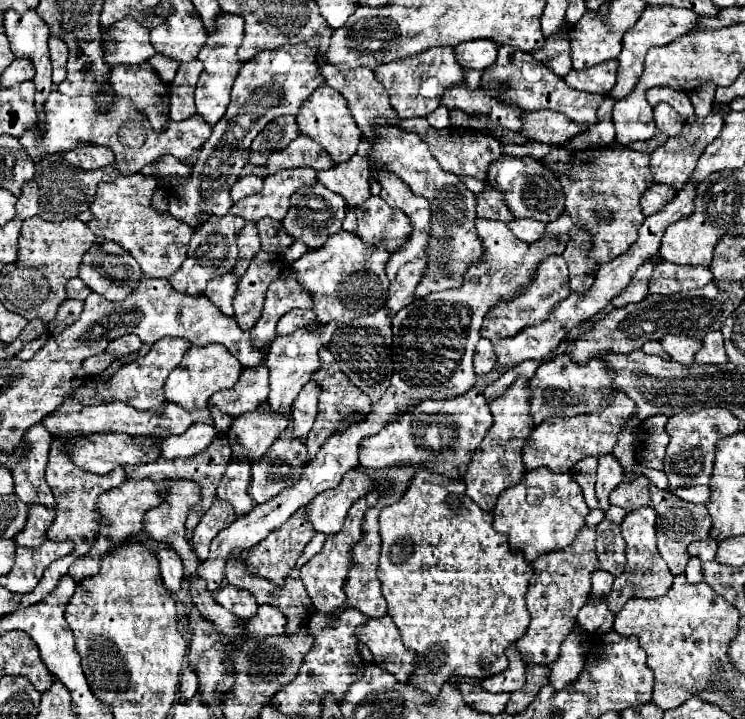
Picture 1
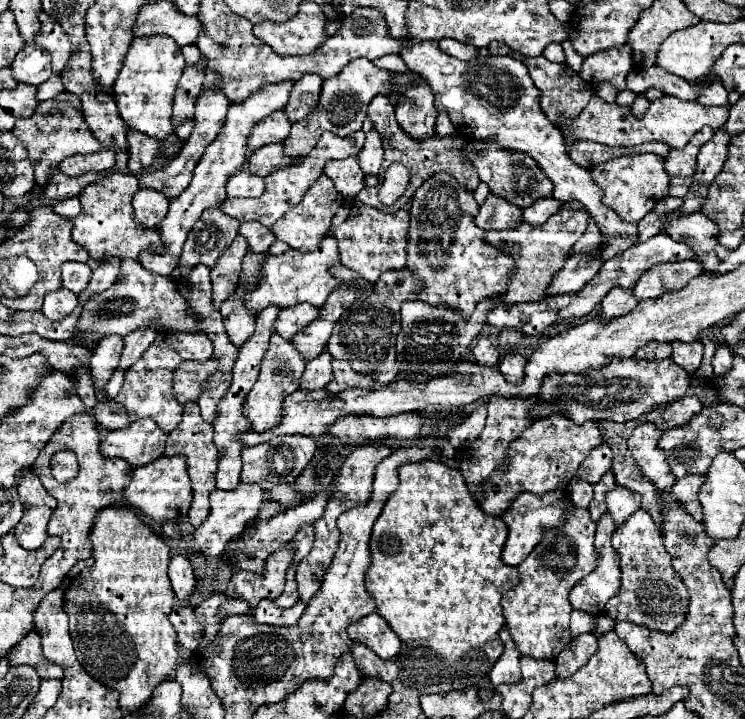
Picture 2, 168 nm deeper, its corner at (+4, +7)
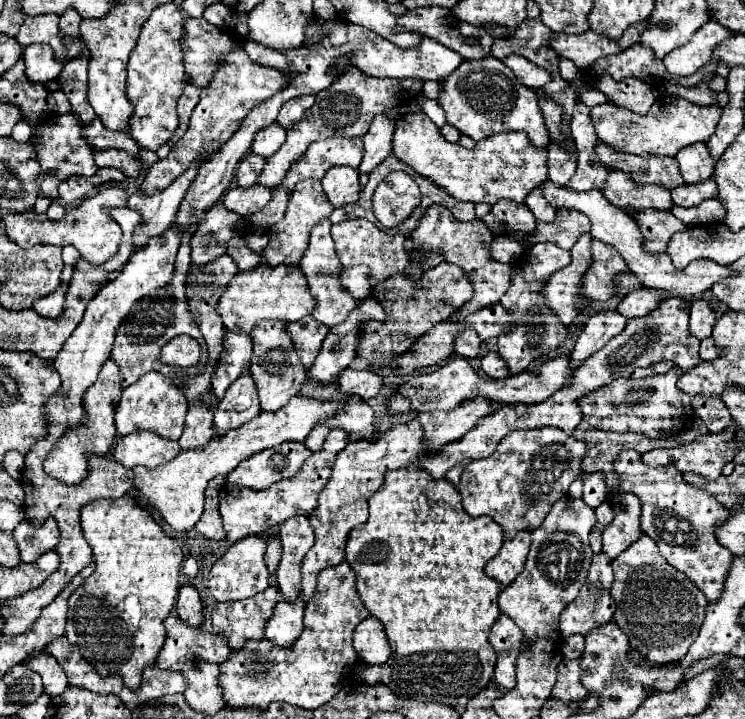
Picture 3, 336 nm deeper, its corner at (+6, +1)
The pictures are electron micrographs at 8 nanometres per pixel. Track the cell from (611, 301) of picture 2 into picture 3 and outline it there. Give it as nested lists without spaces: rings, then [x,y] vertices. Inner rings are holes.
[[[603,310],[591,316],[575,344],[575,350],[569,356],[569,366],[573,370],[579,368],[591,354],[601,350],[613,336],[621,334],[621,330],[625,328],[625,322],[627,322],[625,316],[611,310]]]

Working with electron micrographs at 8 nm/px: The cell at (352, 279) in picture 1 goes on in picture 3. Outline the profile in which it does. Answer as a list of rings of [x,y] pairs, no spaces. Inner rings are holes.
[[[261,264],[255,270],[239,272],[233,278],[233,282],[229,282],[227,290],[223,292],[217,304],[217,314],[221,316],[225,330],[245,332],[245,334],[249,334],[253,326],[263,318],[295,322],[311,312],[313,312],[313,296],[309,294],[307,278],[299,266],[271,268]]]

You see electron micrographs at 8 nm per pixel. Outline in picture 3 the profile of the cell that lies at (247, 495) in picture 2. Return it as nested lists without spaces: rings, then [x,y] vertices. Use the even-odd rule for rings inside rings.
[[[333,428],[319,452],[313,452],[307,462],[301,466],[301,470],[295,474],[295,478],[281,480],[277,484],[271,484],[265,490],[251,490],[241,488],[235,484],[225,484],[219,498],[219,512],[223,518],[223,526],[227,532],[227,542],[237,542],[245,536],[263,534],[265,530],[271,530],[279,524],[283,524],[291,516],[309,516],[317,508],[317,496],[323,490],[325,482],[329,480],[329,468],[335,462],[335,456],[349,444],[349,434],[341,428]]]

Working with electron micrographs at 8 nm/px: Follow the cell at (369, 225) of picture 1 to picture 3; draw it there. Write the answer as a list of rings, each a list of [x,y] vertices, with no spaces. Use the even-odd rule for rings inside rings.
[[[355,218],[355,220],[345,220],[339,224],[333,224],[331,234],[333,234],[335,250],[337,250],[341,264],[343,266],[355,266],[355,264],[369,266],[373,276],[377,276],[377,284],[387,280],[393,274],[401,274],[401,270],[405,270],[405,266],[409,262],[403,234],[399,232],[393,236],[393,234],[377,228],[373,222],[369,222],[365,218]]]

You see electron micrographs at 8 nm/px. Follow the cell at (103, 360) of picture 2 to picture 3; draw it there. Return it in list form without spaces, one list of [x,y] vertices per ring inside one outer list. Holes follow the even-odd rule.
[[[107,360],[99,372],[97,382],[91,388],[87,388],[87,392],[83,394],[83,406],[87,412],[85,422],[77,428],[69,428],[57,440],[57,444],[47,452],[43,468],[49,476],[53,476],[65,484],[77,484],[85,476],[89,476],[89,458],[91,456],[107,456],[111,452],[113,442],[117,440],[113,416],[115,416],[115,408],[121,400],[121,394],[123,394],[123,388],[121,388],[117,364],[113,364],[113,360]]]

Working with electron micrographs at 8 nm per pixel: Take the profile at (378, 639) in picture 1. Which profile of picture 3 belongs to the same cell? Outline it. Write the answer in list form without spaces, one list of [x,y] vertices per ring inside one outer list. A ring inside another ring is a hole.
[[[373,616],[365,618],[355,628],[353,646],[359,660],[365,664],[383,664],[391,656],[383,624]]]

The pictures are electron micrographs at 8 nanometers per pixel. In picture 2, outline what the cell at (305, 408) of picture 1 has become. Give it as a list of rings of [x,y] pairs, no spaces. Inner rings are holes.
[[[325,350],[319,358],[311,360],[305,366],[305,372],[301,376],[301,388],[305,390],[317,390],[317,388],[325,388],[333,378],[331,372],[331,354]]]

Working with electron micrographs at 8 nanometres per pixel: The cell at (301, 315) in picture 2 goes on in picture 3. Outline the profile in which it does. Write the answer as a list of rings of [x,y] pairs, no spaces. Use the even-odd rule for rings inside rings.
[[[305,316],[305,318],[289,324],[289,336],[293,338],[293,344],[297,346],[297,354],[303,362],[305,370],[309,370],[313,366],[327,332],[329,332],[329,328],[321,322],[317,322],[313,316]]]

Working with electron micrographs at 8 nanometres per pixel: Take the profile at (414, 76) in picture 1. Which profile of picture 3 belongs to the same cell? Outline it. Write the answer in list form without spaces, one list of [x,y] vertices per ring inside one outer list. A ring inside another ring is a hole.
[[[423,112],[403,114],[397,118],[393,154],[419,176],[443,188],[457,202],[495,204],[503,198],[525,202],[527,194],[547,180],[547,148],[533,146],[527,134],[499,132],[477,142],[473,150],[467,150],[459,144],[447,142],[439,128]]]

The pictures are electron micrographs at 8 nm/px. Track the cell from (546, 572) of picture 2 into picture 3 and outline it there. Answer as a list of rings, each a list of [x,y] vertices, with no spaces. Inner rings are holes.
[[[563,496],[551,506],[545,522],[531,532],[531,550],[525,570],[499,594],[501,612],[509,614],[509,618],[513,618],[513,622],[525,632],[523,644],[537,636],[559,640],[559,614],[577,598],[591,566],[593,552],[589,548],[589,532],[595,524],[597,518],[593,508],[585,506],[579,498]]]

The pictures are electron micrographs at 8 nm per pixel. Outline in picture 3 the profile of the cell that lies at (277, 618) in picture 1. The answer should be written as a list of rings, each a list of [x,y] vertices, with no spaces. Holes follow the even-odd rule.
[[[297,596],[297,600],[293,602],[285,600],[277,602],[269,626],[265,630],[265,636],[281,648],[291,646],[303,632],[303,612],[305,612],[305,600],[301,596]]]

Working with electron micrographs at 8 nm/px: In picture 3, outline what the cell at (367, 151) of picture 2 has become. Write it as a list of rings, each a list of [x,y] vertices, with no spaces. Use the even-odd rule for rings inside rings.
[[[385,112],[373,118],[369,132],[363,136],[365,156],[359,166],[361,174],[369,174],[373,166],[379,166],[387,156],[391,156],[393,132],[395,132],[395,118],[389,118]]]

